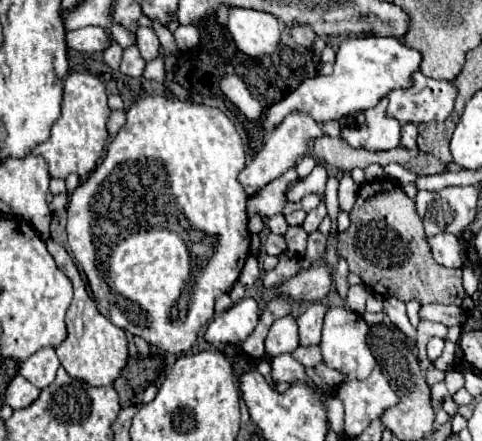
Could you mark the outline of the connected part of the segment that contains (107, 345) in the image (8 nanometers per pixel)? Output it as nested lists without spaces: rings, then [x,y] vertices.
[[[54,239],[46,241],[46,245],[48,245],[48,251],[54,257],[58,269],[74,285],[74,299],[72,299],[72,305],[70,305],[68,315],[66,315],[68,335],[56,347],[60,363],[72,377],[78,377],[78,379],[86,381],[88,385],[94,385],[94,387],[112,385],[114,379],[122,373],[122,369],[128,363],[128,339],[126,339],[126,333],[120,327],[116,327],[110,319],[106,319],[104,315],[98,313],[96,303],[90,299],[90,295],[86,291],[86,285],[84,285],[84,281],[82,281],[82,277],[78,273],[78,267],[74,265],[74,261],[66,253],[66,249],[62,245],[58,245]]]

